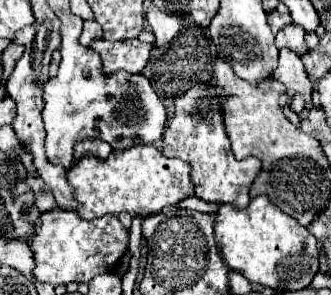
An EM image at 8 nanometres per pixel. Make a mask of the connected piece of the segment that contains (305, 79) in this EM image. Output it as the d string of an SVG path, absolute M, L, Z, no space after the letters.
M291 50L279 52L279 66L275 68L271 78L285 84L289 90L295 90L295 94L291 98L291 108L295 112L301 112L305 108L305 104L311 102L313 84L305 72L301 58L297 54L293 54Z

